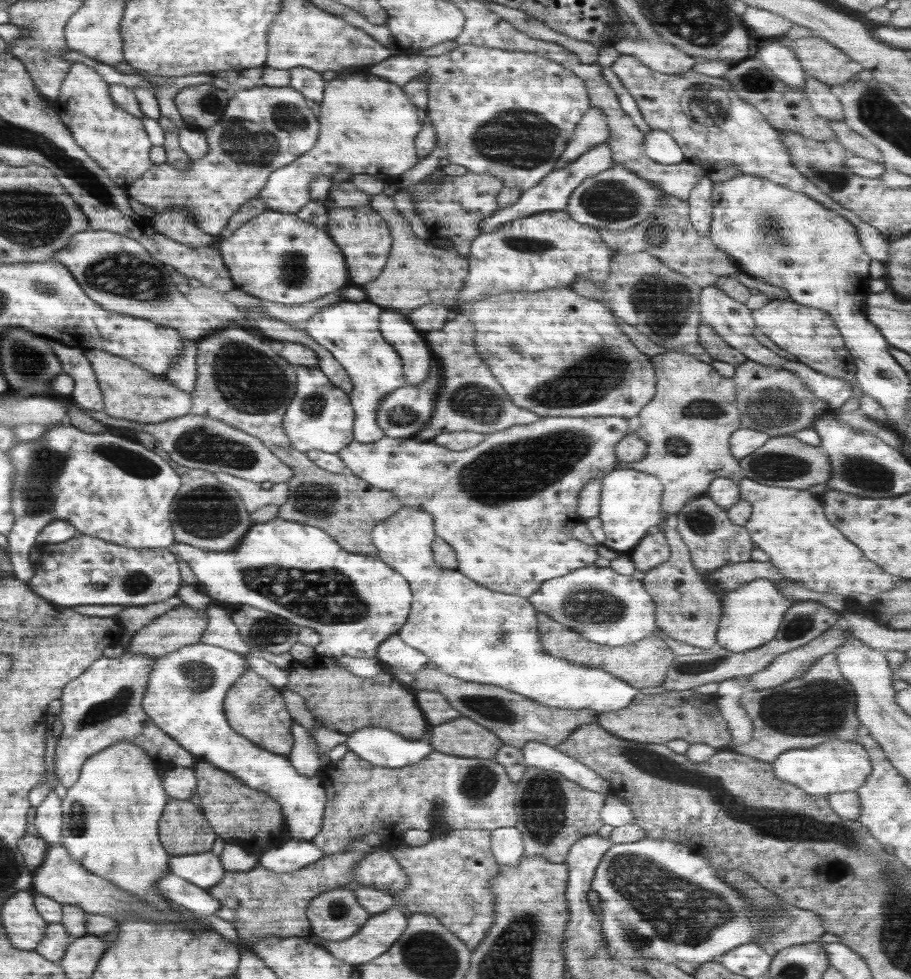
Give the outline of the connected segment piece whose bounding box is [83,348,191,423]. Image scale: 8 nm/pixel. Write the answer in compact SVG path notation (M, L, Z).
M83 350L84 356L96 374L98 386L104 395L103 412L116 420L128 422L166 422L172 418L186 416L191 408L188 392L178 390L165 375L155 375L129 360L114 356L104 350Z

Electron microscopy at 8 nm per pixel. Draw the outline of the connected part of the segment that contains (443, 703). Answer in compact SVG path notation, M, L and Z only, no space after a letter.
M420 690L414 693L417 705L424 713L430 726L439 725L460 717L460 711L457 711L448 703L446 695L432 690Z

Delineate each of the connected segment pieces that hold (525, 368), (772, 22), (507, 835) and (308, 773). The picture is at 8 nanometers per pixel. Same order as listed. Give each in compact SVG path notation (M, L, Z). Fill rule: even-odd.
M548 288L541 292L506 292L496 296L484 296L477 302L466 302L455 310L456 314L464 314L473 325L473 346L482 358L482 362L490 368L494 378L502 385L510 401L520 408L530 410L541 417L609 417L619 416L625 419L637 416L655 396L656 372L650 364L650 357L642 354L633 343L623 335L614 323L614 313L610 314L606 306L593 299L583 298L568 288Z
M748 6L746 12L740 16L740 20L756 36L778 36L792 27L786 18L754 6Z
M516 827L498 828L490 834L491 850L500 867L516 868L525 856L524 841Z
M301 718L292 721L291 731L295 742L288 758L300 777L314 777L322 769L320 758L315 752L315 749L320 750L320 748L315 742L315 738L312 738L310 733L306 732L302 721Z

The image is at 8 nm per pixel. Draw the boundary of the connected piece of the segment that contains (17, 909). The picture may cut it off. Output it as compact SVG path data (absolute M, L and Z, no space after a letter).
M26 890L12 894L2 905L2 922L13 946L29 951L38 948L49 926L38 914L36 904L32 902L32 894L28 896Z

